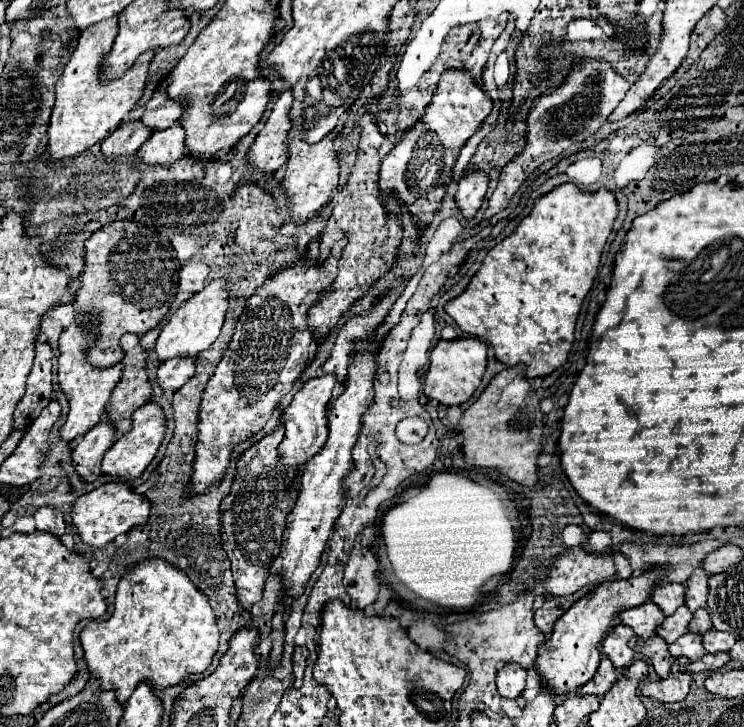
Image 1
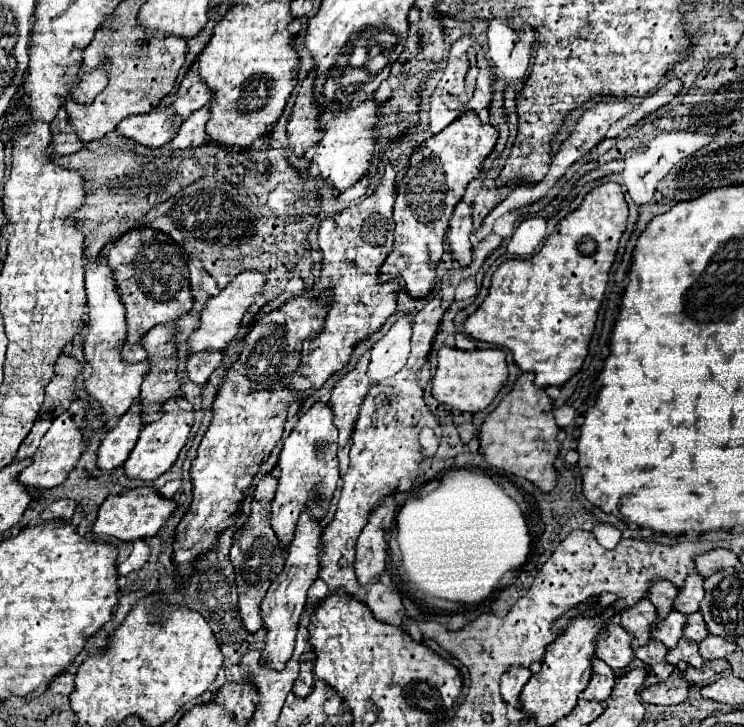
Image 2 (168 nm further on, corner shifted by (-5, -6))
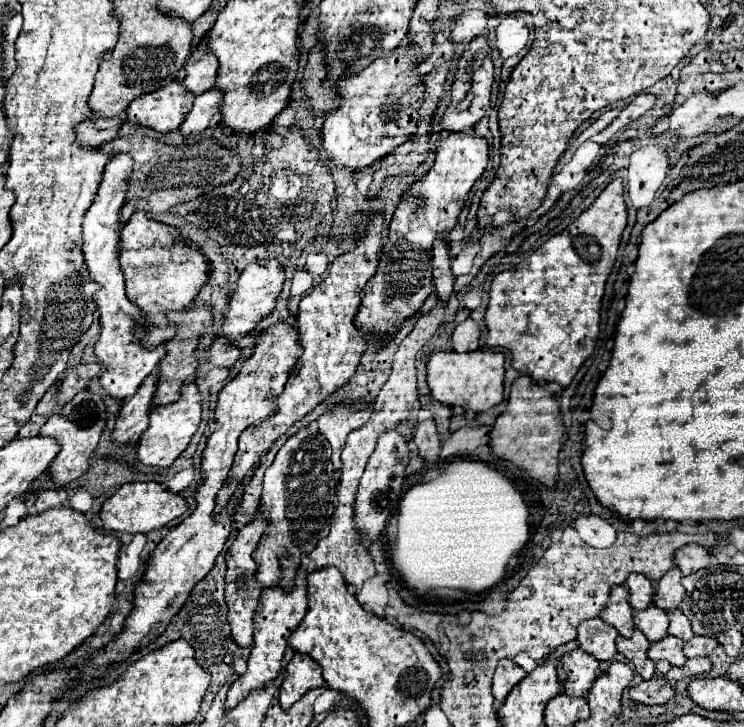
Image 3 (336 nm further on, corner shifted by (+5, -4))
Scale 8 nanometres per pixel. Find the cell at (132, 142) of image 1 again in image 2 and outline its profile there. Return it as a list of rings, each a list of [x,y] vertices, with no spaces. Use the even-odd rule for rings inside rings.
[[[161,106],[149,114],[127,116],[117,126],[117,132],[121,132],[123,136],[127,136],[143,146],[159,148],[175,138],[181,124],[183,124],[183,118],[179,114],[175,114],[173,106]]]

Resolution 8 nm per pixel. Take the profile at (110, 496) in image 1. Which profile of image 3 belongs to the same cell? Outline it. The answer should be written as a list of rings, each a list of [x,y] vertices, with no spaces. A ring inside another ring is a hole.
[[[131,482],[131,484],[119,486],[115,490],[115,494],[105,500],[99,516],[101,516],[105,530],[127,532],[127,534],[139,534],[139,532],[147,534],[151,530],[163,528],[173,518],[181,516],[185,510],[187,510],[185,498],[169,492],[161,484],[157,484],[157,482]]]

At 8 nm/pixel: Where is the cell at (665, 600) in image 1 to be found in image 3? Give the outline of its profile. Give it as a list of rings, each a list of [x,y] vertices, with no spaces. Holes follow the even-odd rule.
[[[631,574],[627,578],[627,588],[629,588],[629,602],[635,610],[645,610],[653,604],[653,588],[655,584],[643,576],[643,574]]]

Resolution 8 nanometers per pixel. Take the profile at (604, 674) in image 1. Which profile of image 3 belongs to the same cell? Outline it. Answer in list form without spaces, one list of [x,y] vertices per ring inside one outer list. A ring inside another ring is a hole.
[[[583,650],[567,652],[561,660],[567,660],[565,692],[573,698],[585,698],[599,676],[599,662]]]

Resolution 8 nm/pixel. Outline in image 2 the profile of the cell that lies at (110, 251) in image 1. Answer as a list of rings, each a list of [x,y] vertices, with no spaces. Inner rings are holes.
[[[149,226],[133,228],[125,232],[113,248],[107,252],[107,260],[119,282],[121,298],[127,308],[127,342],[123,346],[125,362],[143,362],[147,352],[141,344],[143,336],[161,322],[171,322],[185,316],[193,308],[193,294],[189,284],[189,256],[181,244],[167,234]]]

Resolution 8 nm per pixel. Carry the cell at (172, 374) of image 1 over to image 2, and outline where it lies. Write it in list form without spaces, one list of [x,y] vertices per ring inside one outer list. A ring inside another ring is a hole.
[[[223,350],[195,352],[195,354],[191,354],[191,358],[187,362],[187,376],[195,384],[205,384],[209,380],[209,376],[213,374],[213,370],[223,362],[223,358],[225,358]]]

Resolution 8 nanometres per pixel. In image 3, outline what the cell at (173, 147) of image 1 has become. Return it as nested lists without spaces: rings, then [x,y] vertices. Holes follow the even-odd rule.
[[[213,86],[211,90],[207,90],[205,94],[195,98],[195,104],[193,104],[191,112],[185,116],[179,132],[183,136],[201,134],[209,126],[211,118],[215,114],[219,114],[219,106],[221,106],[221,92]]]

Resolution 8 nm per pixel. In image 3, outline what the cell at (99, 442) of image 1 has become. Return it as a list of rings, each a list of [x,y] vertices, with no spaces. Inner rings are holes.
[[[157,372],[149,374],[139,386],[139,390],[121,406],[117,424],[111,432],[111,440],[115,444],[129,444],[131,440],[137,442],[141,432],[145,432],[149,424],[149,412],[153,408],[151,398],[155,392],[155,382],[157,382]]]

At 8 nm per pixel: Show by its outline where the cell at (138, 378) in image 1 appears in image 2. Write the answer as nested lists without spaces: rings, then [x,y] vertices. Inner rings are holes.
[[[167,322],[167,324],[159,324],[153,330],[149,330],[149,334],[143,338],[143,346],[149,352],[149,362],[151,362],[151,374],[147,374],[147,378],[143,380],[141,386],[141,402],[143,402],[143,424],[149,424],[151,420],[159,418],[159,414],[163,414],[163,404],[169,398],[175,398],[179,394],[181,388],[181,378],[179,378],[179,368],[177,368],[177,342],[175,342],[175,334],[181,328],[175,322]]]

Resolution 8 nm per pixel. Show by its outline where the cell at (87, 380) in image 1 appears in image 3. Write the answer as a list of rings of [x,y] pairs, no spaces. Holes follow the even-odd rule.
[[[127,154],[115,156],[103,172],[103,180],[99,184],[99,192],[85,214],[83,222],[83,256],[85,256],[85,266],[89,272],[89,278],[97,282],[101,288],[95,292],[95,304],[97,312],[95,316],[101,322],[101,334],[99,340],[93,346],[95,356],[99,358],[103,366],[103,374],[99,376],[101,388],[115,400],[125,402],[133,392],[137,392],[139,384],[145,380],[145,376],[151,374],[151,370],[161,362],[161,356],[165,356],[165,346],[157,346],[153,350],[145,350],[139,346],[139,332],[137,324],[141,324],[141,312],[137,310],[135,304],[131,304],[125,296],[123,288],[123,274],[119,266],[119,232],[123,224],[119,222],[119,210],[125,200],[125,180],[131,172],[133,160]]]

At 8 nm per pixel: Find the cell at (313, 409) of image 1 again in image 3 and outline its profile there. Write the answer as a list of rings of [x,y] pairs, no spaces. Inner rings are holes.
[[[301,428],[281,446],[273,464],[265,472],[261,512],[267,520],[267,528],[257,544],[257,550],[253,552],[259,566],[257,578],[263,586],[279,584],[287,590],[293,586],[301,556],[309,554],[317,546],[317,540],[329,534],[329,520],[337,506],[337,480],[339,474],[331,464],[329,442],[321,436],[321,432]]]

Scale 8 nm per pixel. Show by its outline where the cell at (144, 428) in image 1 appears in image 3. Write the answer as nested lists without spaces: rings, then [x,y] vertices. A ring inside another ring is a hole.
[[[195,384],[187,386],[185,400],[157,406],[149,414],[149,428],[141,434],[141,440],[137,442],[137,460],[143,466],[155,466],[155,468],[169,468],[173,460],[187,448],[191,436],[197,432],[201,422],[201,396]]]

